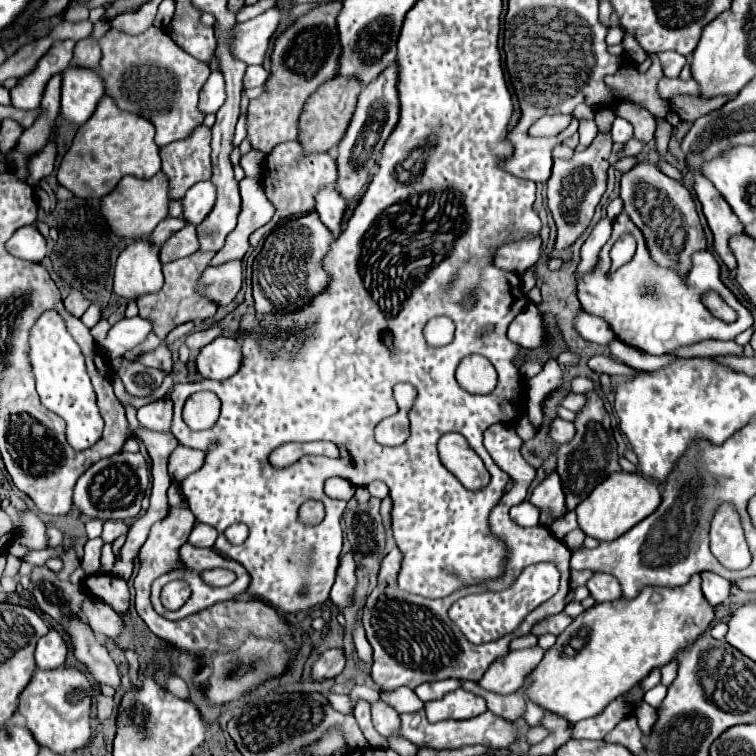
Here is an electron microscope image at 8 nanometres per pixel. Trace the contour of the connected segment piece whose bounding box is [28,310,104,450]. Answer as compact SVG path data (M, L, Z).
M46 310L30 330L30 366L36 378L36 390L42 404L66 420L66 438L76 450L90 448L104 428L104 420L96 406L96 394L86 372L84 354L66 330L64 318L56 310Z

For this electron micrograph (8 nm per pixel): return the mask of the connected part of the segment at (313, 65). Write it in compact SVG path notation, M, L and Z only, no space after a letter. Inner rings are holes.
M340 2L322 4L308 14L300 16L284 34L276 38L272 50L272 70L266 82L266 92L250 100L248 106L248 136L252 148L260 152L272 152L276 144L298 140L298 118L308 96L326 80L330 80L336 68L326 68L328 64L340 64L340 38L336 32L336 18L340 14Z

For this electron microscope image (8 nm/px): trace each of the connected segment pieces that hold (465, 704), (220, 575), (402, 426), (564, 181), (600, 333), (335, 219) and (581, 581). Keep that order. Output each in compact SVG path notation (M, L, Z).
M452 690L440 700L432 700L426 704L426 716L430 722L440 722L440 720L466 720L484 714L486 710L486 700L474 692L468 690Z
M211 569L201 573L202 579L211 586L224 587L230 585L236 576L233 572L224 569Z
M404 410L390 418L384 418L376 426L376 442L384 446L398 446L406 442L406 438L408 438L408 416Z
M598 134L596 140L586 150L575 152L570 160L562 160L562 158L554 160L552 176L548 180L548 208L558 228L558 236L554 244L556 252L562 252L568 246L572 246L588 228L594 216L594 208L606 190L606 170L610 166L608 164L610 150L612 150L612 138Z
M578 310L576 318L574 318L574 328L576 332L588 340L588 342L596 342L596 344L608 344L610 340L614 340L614 332L612 328L598 316L588 314L586 310Z
M332 186L322 188L316 194L316 212L318 212L320 220L324 222L324 226L334 236L340 236L340 232L342 232L344 210L346 210L346 202L344 202L344 198Z
M572 570L570 578L570 588L574 589L576 588L576 586L585 585L586 580L588 580L588 578L591 578L592 574L594 574L594 572L590 570L583 570L583 571Z

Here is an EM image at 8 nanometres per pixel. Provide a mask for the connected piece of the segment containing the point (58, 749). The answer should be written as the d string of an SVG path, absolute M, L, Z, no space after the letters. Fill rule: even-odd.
M72 666L52 670L36 670L28 686L20 694L18 712L26 718L26 728L34 734L40 746L56 754L70 754L90 740L90 712L92 712L94 686L90 678Z

